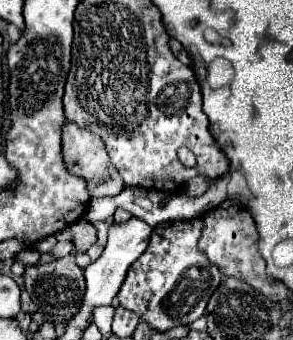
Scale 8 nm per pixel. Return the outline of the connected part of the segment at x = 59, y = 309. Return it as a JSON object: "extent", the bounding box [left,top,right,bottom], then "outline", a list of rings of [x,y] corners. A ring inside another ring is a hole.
{"extent":[24,252,86,320],"outline":[[[70,252],[66,258],[54,260],[50,264],[26,266],[26,270],[24,270],[24,288],[30,294],[30,298],[34,300],[34,304],[40,308],[42,314],[62,318],[62,320],[70,320],[80,310],[84,290],[86,290],[86,282],[84,282],[84,274],[76,266],[74,258],[76,258],[76,254]]]}

